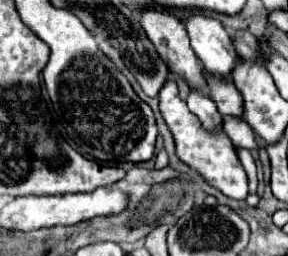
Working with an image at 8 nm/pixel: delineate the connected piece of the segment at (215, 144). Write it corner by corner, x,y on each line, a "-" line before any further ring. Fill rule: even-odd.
169,79
159,93
159,111
167,127
173,133
175,153
179,161
183,161
193,171
197,171
211,187
219,189
223,195
231,199
245,199
247,197
247,175
245,175
245,169
237,157
237,151
231,139
227,139
223,131
207,131
205,127
199,125
199,119
187,109
187,103
179,97
179,91
173,79

